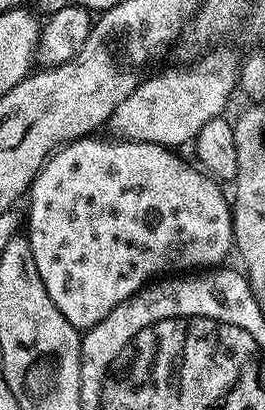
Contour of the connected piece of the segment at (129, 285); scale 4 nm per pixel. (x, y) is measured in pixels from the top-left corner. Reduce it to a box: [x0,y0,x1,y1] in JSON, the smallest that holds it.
[24,137,234,333]

